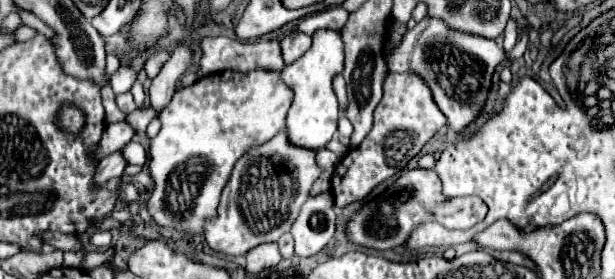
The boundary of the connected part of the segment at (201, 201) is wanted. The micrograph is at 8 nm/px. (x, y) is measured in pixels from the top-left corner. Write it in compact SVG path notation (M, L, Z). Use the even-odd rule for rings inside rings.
M226 70L220 74L204 76L192 86L178 90L168 102L168 106L164 106L160 112L147 107L138 108L129 113L126 123L136 132L145 132L150 121L157 116L162 122L158 136L150 144L150 174L156 188L148 200L148 212L152 214L156 224L164 228L184 230L188 234L202 234L204 220L216 214L220 192L224 184L228 182L236 160L244 154L248 146L262 144L270 140L274 134L278 134L280 130L284 130L286 112L290 104L292 104L292 90L284 84L284 80L280 78L280 72Z

